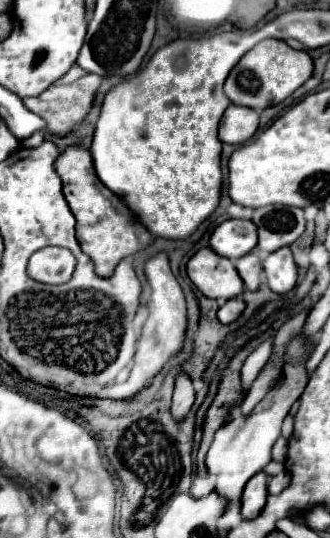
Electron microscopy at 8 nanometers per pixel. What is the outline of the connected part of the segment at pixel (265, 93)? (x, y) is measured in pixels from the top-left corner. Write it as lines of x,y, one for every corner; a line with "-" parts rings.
261,40
235,64
225,82
225,94
237,106
265,110
291,96
310,78
313,69
313,60
305,50
293,50
281,40

